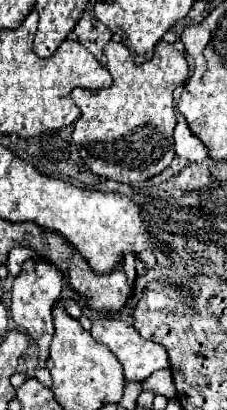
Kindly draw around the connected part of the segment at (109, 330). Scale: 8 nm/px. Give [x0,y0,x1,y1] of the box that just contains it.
[91,319,169,381]

